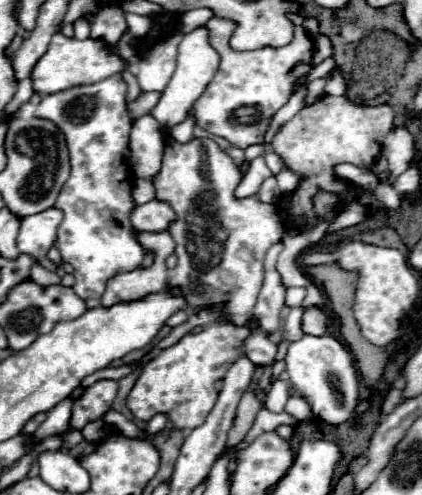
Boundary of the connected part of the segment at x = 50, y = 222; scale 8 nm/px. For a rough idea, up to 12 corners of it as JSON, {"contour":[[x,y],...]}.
{"contour":[[48,208],[24,216],[16,240],[50,272],[46,258],[56,240],[62,212]]}

